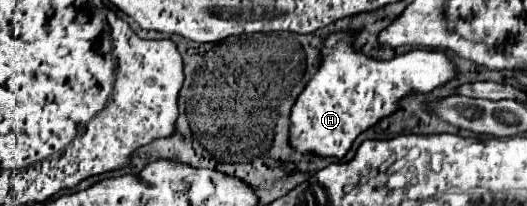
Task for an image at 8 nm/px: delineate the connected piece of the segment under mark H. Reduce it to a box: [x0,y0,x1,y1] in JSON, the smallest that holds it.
[289,32,457,158]

